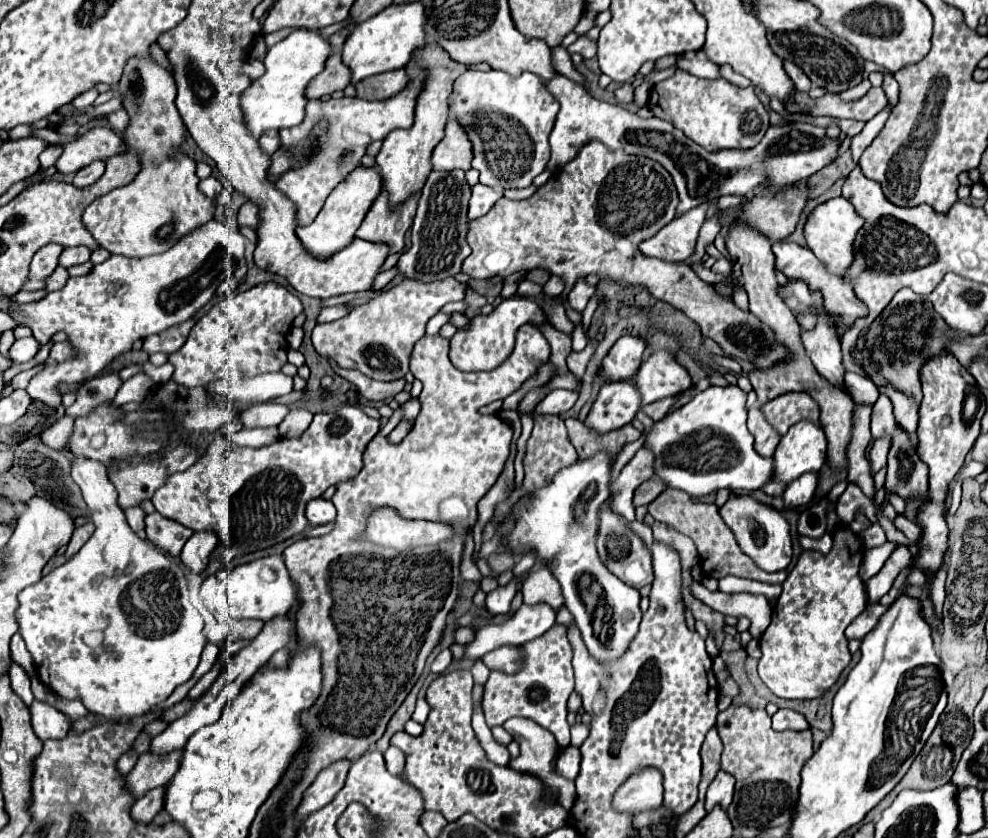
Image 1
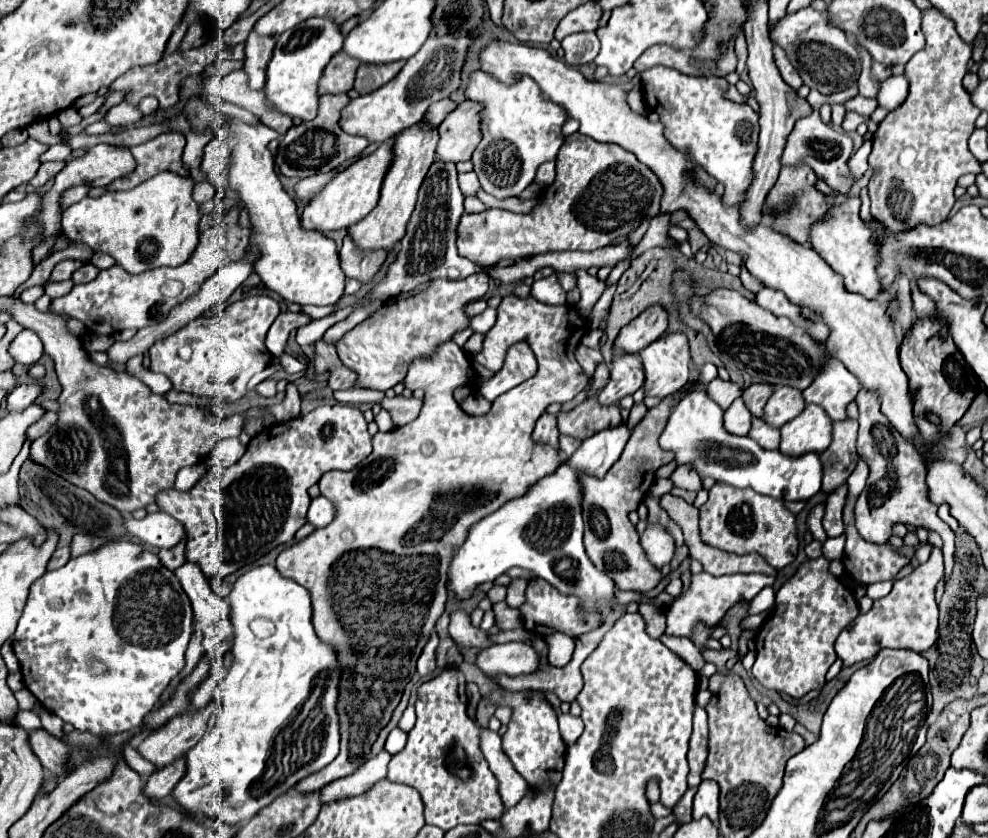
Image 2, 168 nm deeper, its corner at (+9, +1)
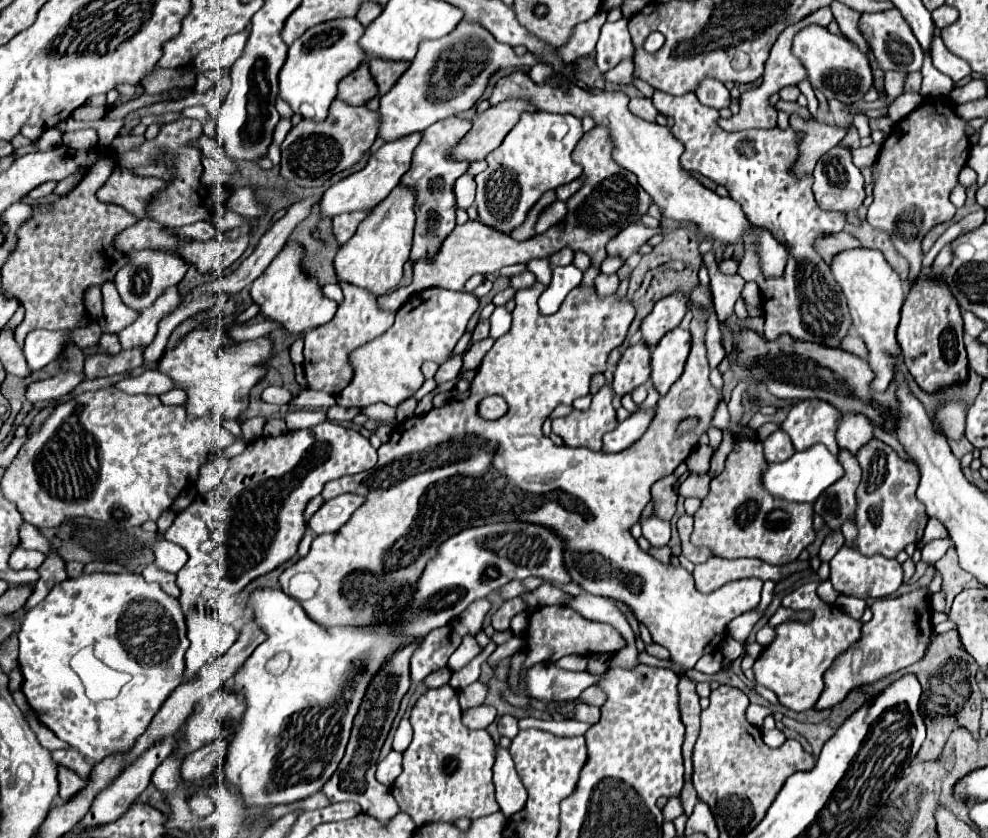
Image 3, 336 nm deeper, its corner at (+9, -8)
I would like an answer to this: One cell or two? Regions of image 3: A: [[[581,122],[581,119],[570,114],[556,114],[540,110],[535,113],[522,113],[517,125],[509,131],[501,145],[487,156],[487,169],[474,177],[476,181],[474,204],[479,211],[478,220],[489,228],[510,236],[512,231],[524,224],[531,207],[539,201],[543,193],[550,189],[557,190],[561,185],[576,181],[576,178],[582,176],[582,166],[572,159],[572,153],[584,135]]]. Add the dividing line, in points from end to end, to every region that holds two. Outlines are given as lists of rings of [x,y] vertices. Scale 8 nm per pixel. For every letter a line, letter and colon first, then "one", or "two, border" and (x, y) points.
A: one

